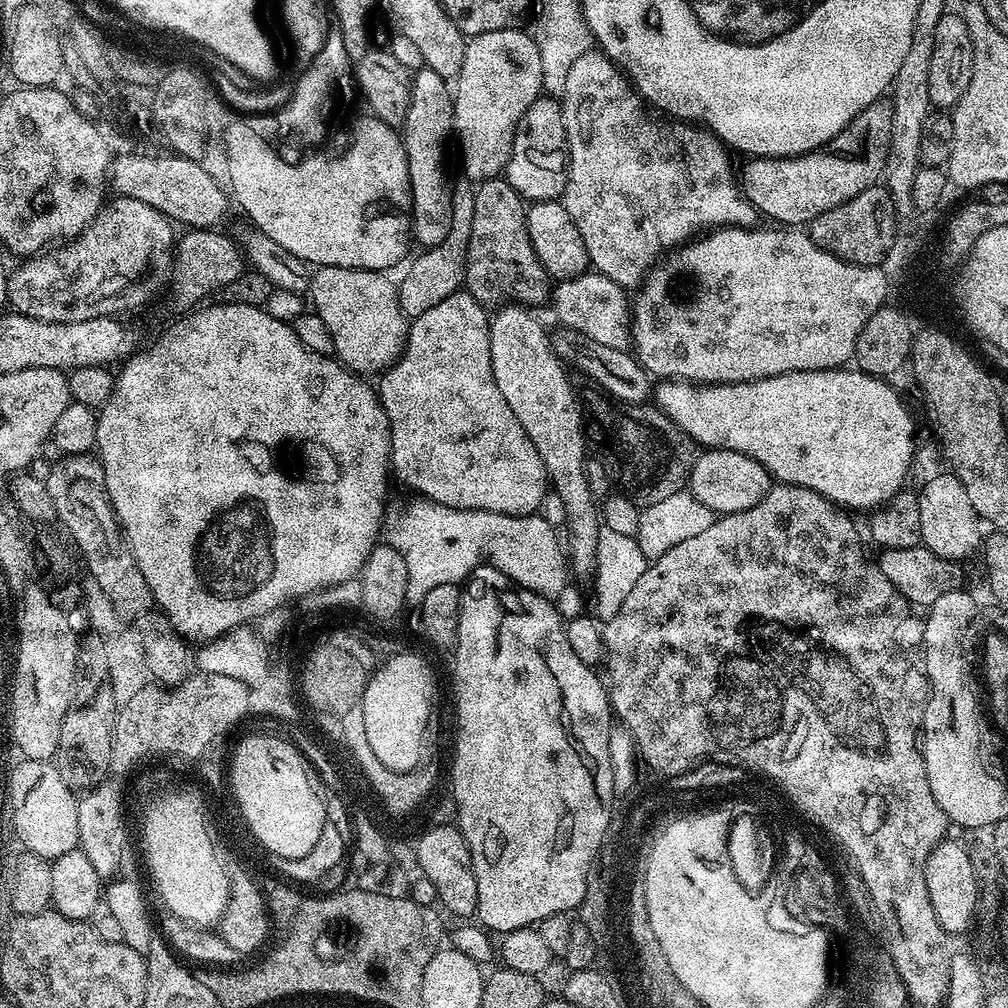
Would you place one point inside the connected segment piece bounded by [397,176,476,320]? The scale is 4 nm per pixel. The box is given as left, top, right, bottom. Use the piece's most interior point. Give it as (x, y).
(439, 271)

